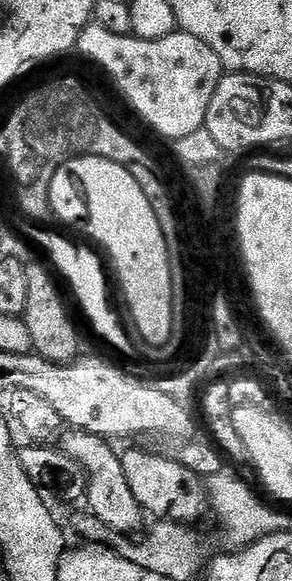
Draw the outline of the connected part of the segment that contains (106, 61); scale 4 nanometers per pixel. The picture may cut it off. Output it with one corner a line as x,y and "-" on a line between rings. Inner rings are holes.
93,22
82,30
78,52
93,60
116,83
129,106
169,142
203,128
206,110
210,110
210,98
214,98
214,90
218,90
220,77
226,72
218,54
214,54
202,38
179,30
170,34
170,38
146,42
134,35
114,34

